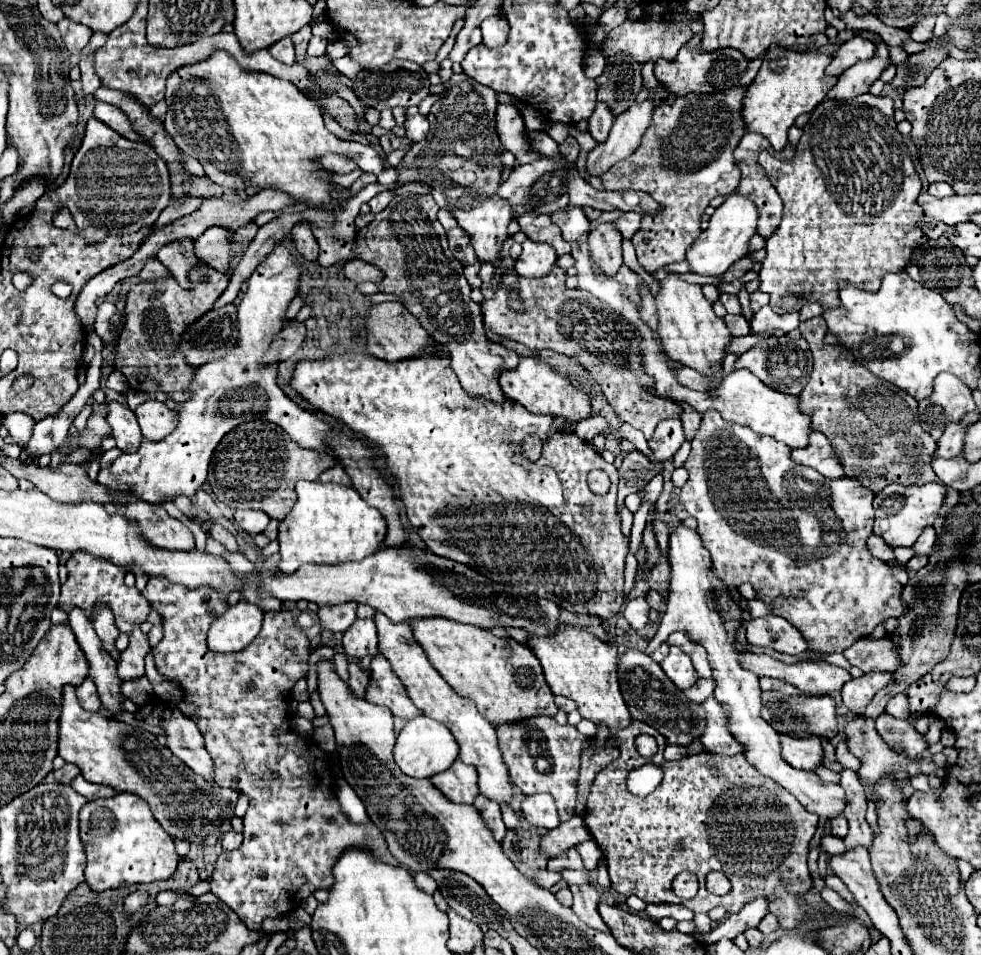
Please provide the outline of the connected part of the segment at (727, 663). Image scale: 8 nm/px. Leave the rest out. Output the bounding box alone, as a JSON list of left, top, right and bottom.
[645,521,847,819]

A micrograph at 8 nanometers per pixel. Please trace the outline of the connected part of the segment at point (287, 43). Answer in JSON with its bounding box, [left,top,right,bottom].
[269,37,295,65]

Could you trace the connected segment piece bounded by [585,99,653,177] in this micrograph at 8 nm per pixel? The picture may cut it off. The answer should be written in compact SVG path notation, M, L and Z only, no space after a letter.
M647 99L641 105L633 105L631 109L615 117L607 141L589 151L585 169L591 177L601 177L607 169L629 157L637 149L643 133L651 125L651 111L653 101Z

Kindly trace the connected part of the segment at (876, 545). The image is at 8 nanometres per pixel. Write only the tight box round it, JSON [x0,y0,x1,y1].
[867,535,899,567]

